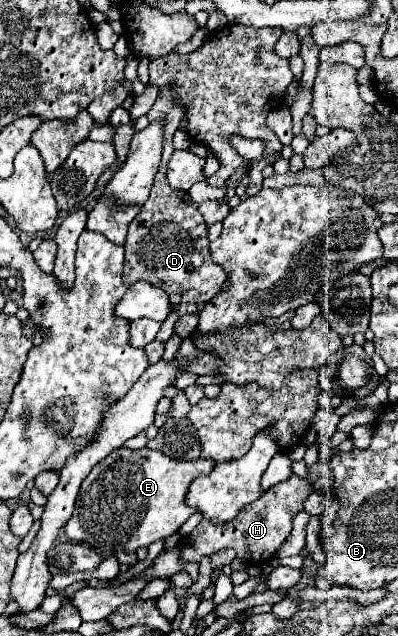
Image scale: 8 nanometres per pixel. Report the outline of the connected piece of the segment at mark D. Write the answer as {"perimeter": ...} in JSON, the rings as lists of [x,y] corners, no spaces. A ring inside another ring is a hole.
{"perimeter":[[[169,89],[159,93],[159,99],[155,101],[155,105],[151,107],[151,111],[147,113],[149,121],[165,121],[165,131],[163,131],[163,155],[161,155],[161,163],[159,163],[159,171],[155,175],[155,183],[151,189],[151,195],[147,199],[147,203],[141,207],[141,211],[137,213],[137,217],[131,221],[129,225],[129,233],[127,233],[127,241],[125,241],[125,269],[123,269],[123,283],[127,287],[131,287],[137,281],[147,281],[155,287],[161,287],[169,297],[171,303],[207,303],[219,289],[221,283],[225,281],[225,273],[219,265],[215,265],[209,257],[209,241],[207,241],[207,225],[197,209],[197,205],[191,201],[191,197],[185,191],[177,191],[173,189],[167,179],[165,179],[165,165],[173,153],[173,133],[179,129],[181,117],[183,117],[183,109],[181,105],[177,105],[173,101],[173,93]]]}

